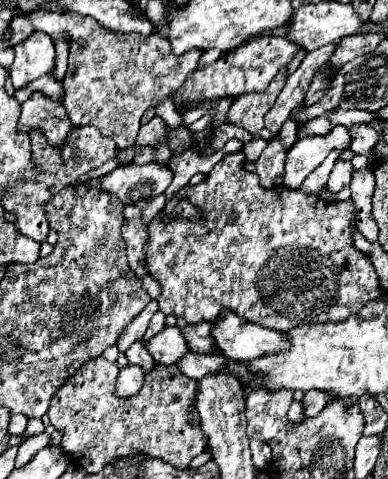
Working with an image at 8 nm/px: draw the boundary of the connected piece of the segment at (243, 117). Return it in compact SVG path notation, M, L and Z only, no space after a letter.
M282 67L266 91L234 99L234 105L230 107L226 121L244 127L250 133L259 134L265 126L264 117L276 103L280 91L286 85L286 79L288 79L288 67Z

